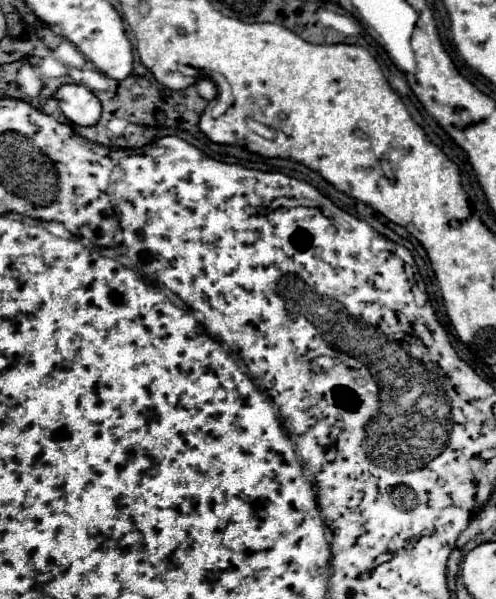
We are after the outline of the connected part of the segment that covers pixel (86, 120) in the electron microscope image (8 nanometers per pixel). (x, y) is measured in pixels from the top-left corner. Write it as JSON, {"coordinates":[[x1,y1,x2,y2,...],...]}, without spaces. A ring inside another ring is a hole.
{"coordinates":[[64,84,56,92,64,116,76,126,94,126,100,120,102,104,92,90,82,84]]}

